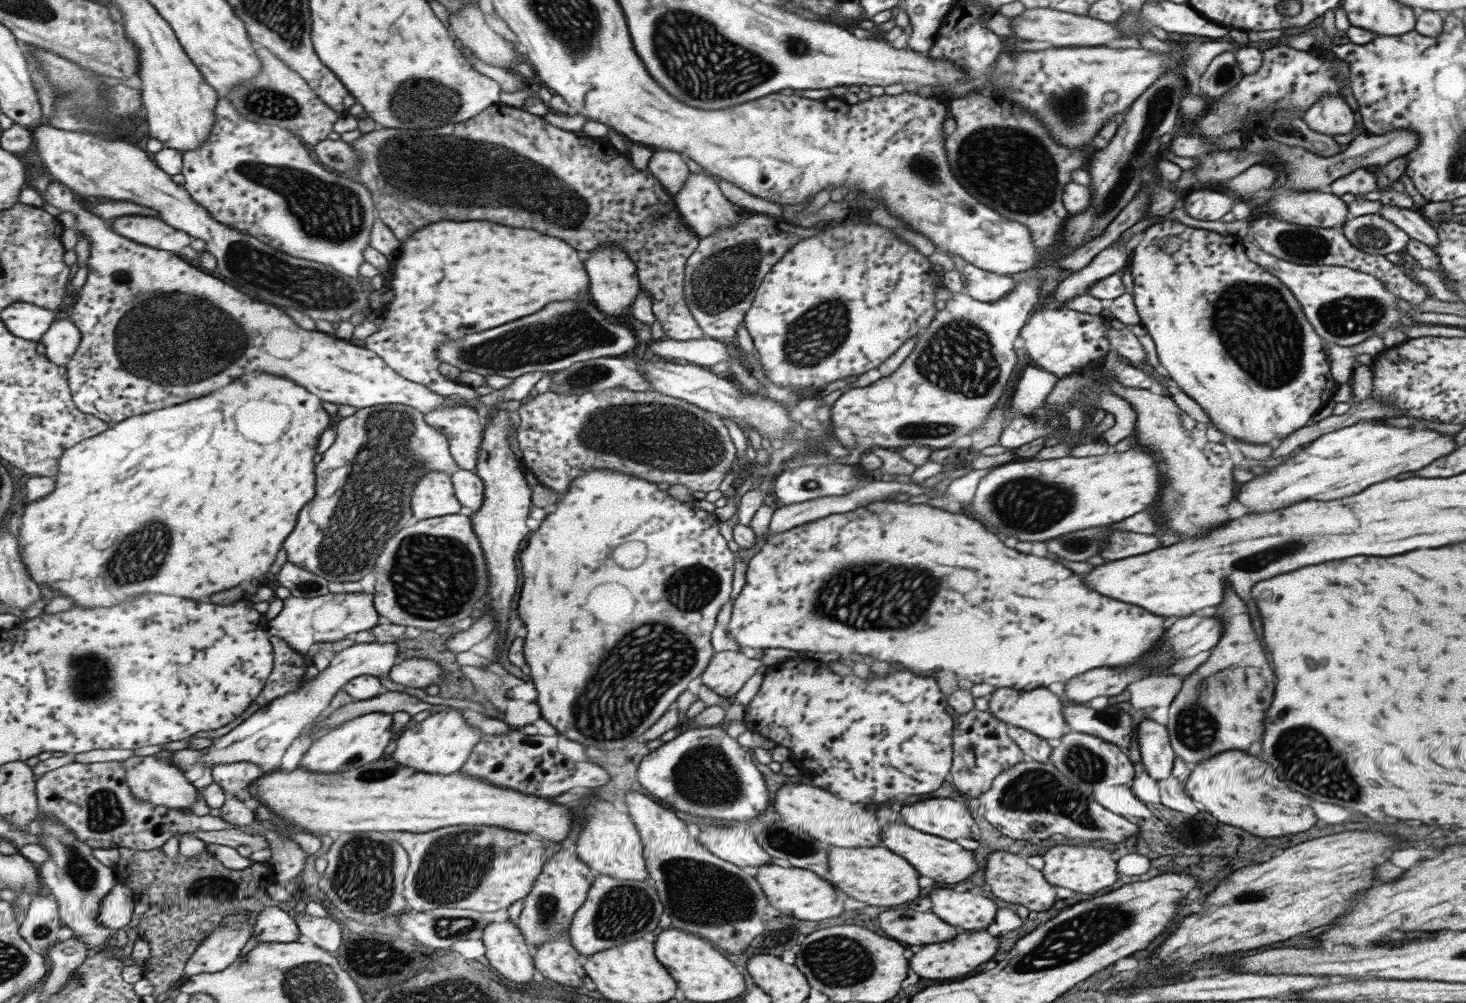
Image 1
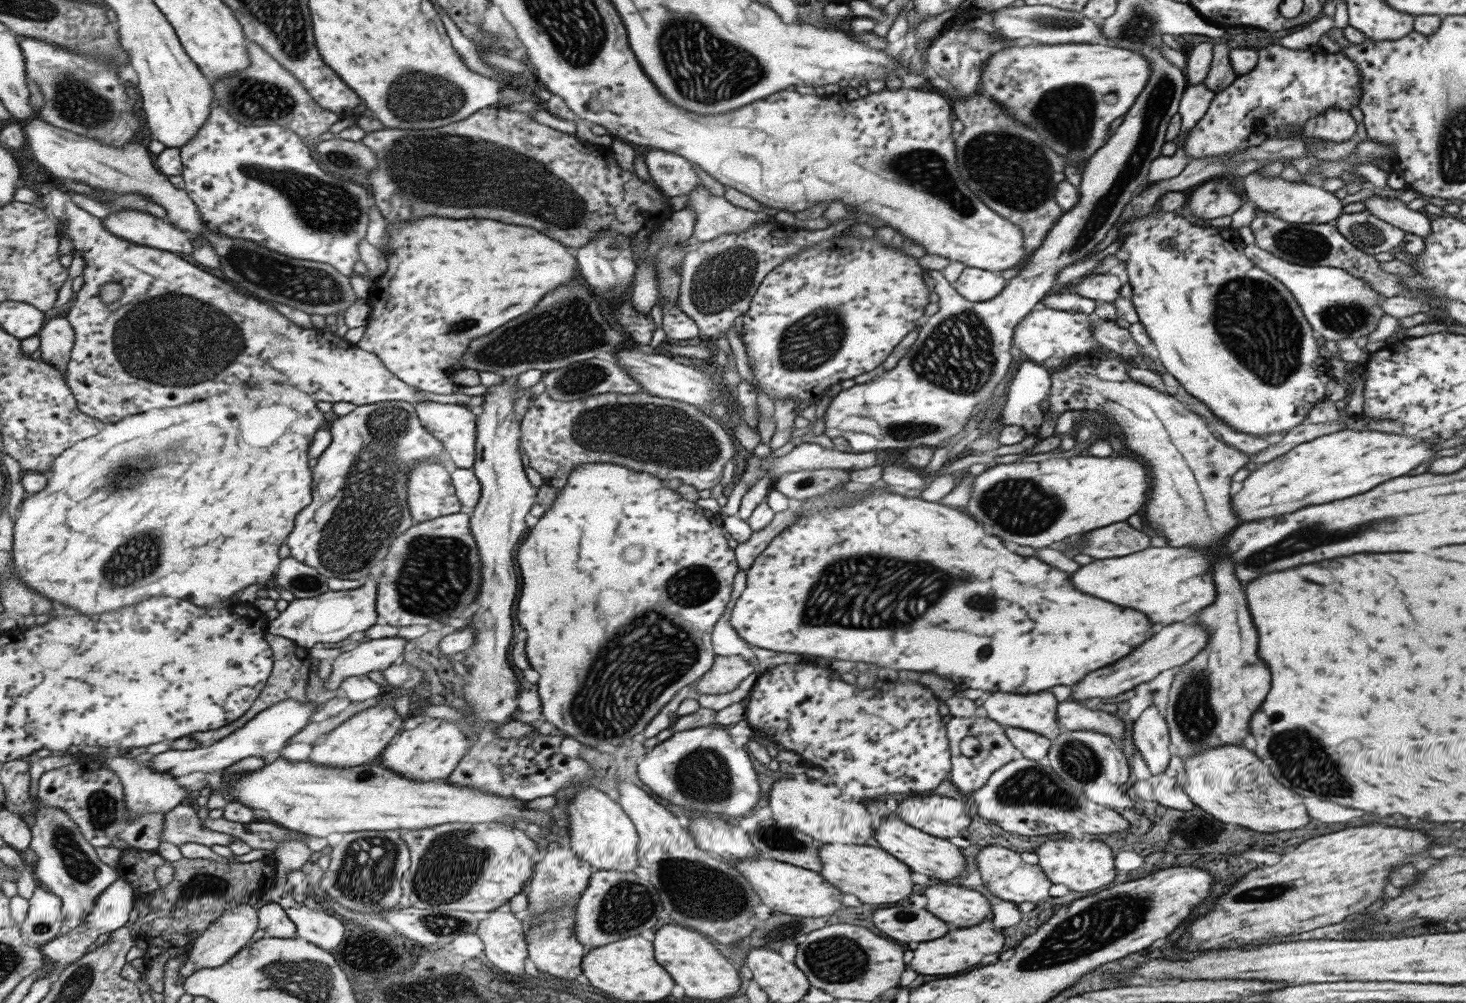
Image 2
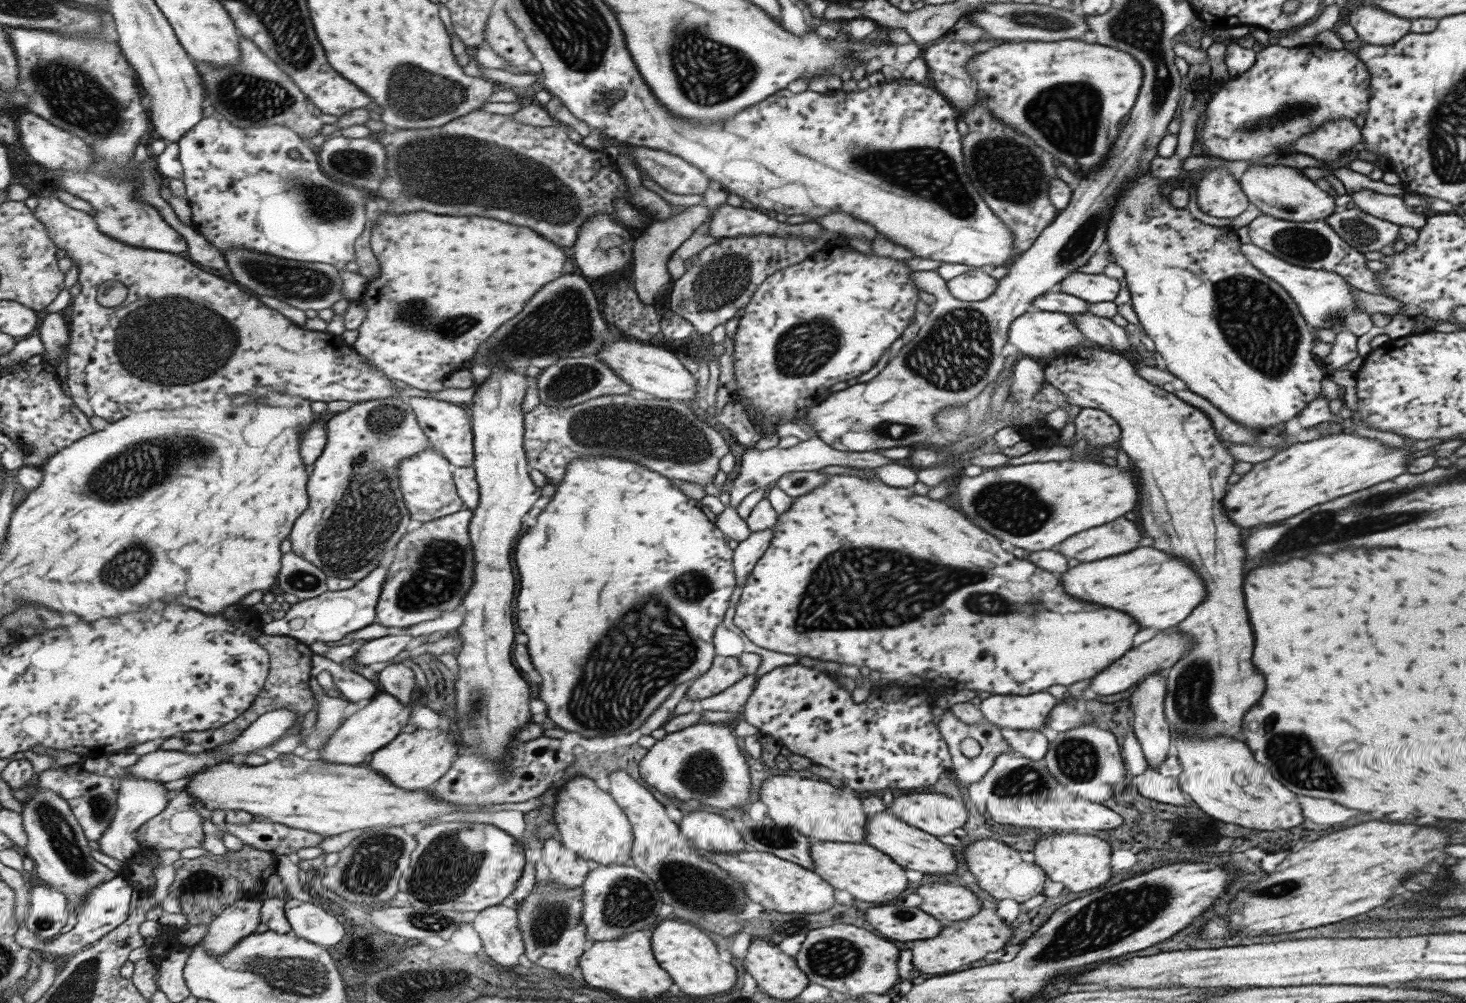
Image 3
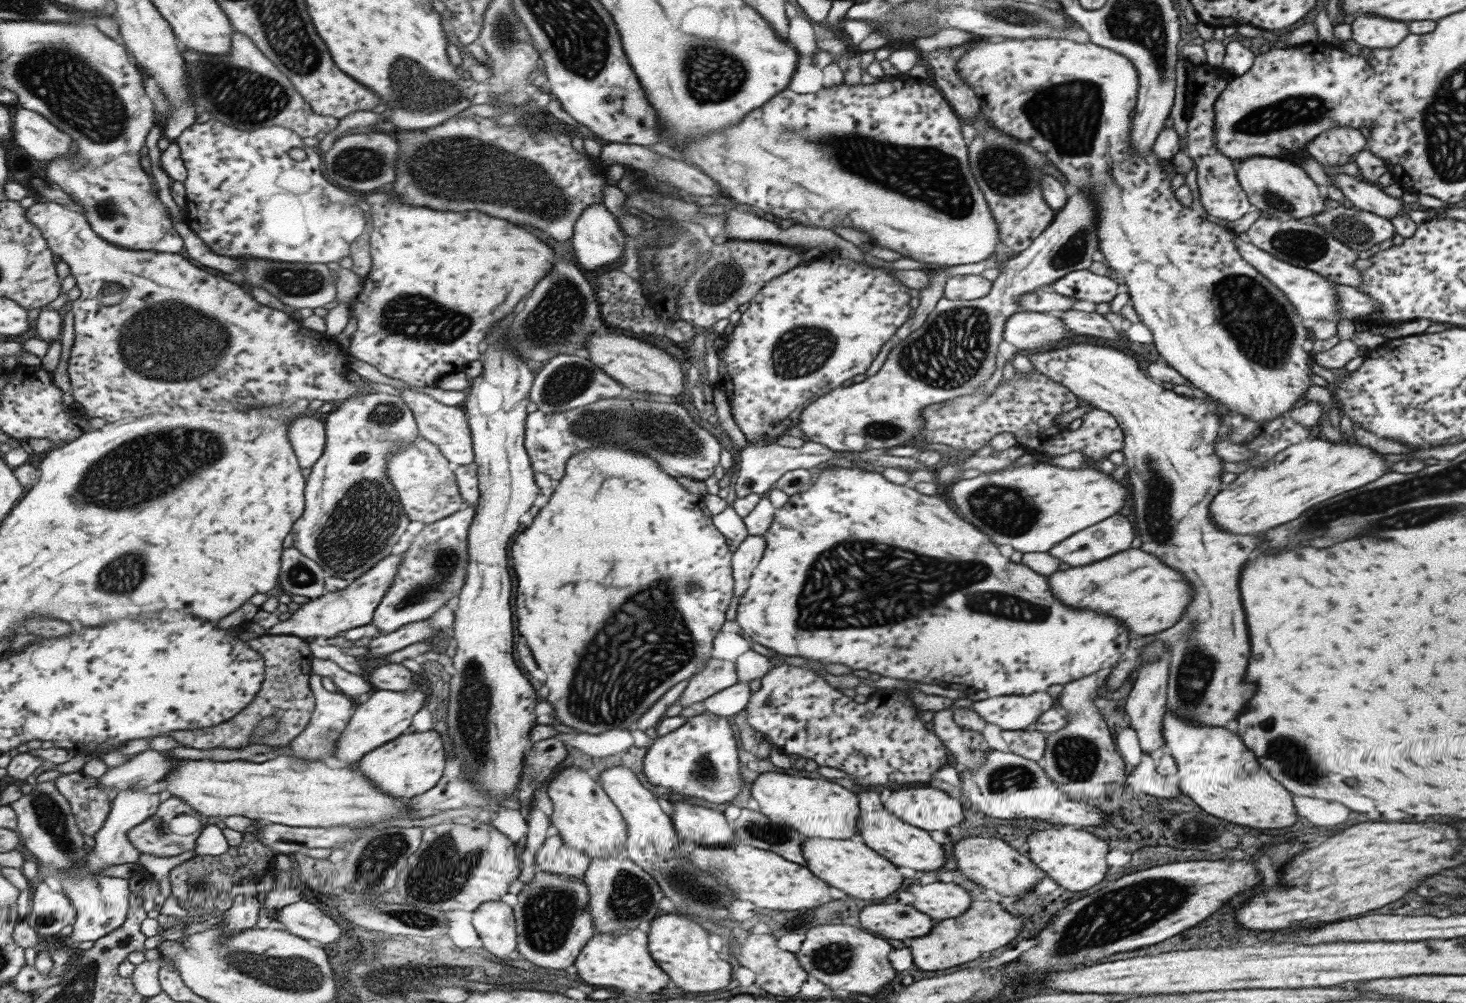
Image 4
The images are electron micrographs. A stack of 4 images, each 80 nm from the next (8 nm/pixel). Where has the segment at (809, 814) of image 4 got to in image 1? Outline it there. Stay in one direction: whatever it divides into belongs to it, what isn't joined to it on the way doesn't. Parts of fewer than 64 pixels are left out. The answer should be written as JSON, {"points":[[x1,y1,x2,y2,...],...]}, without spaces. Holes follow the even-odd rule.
{"points":[[815,783,805,786,781,785,773,796,773,808,785,826,800,829,829,847,863,848,880,846,880,829,870,808,831,796]]}

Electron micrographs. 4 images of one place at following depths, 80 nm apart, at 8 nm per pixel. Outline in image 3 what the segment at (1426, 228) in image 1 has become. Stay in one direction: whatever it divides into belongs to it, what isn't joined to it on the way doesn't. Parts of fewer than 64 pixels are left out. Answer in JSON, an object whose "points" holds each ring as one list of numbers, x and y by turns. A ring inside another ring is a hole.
{"points":[[1361,189,1348,194,1355,204,1355,207,1363,212,1374,216,1375,218,1386,220,1387,222,1396,224,1397,226,1410,226,1417,232,1426,223,1426,217,1413,213,1408,207,1403,204,1402,197,1397,195,1383,195,1369,189]]}

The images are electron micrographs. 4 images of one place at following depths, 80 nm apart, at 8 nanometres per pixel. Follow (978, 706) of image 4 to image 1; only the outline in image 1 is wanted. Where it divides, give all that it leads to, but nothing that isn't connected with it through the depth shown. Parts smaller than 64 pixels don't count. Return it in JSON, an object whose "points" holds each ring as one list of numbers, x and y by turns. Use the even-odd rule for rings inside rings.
{"points":[[1012,688,996,689,988,698,988,711,997,720,1002,720,1004,724,1031,732,1031,734,1035,734,1038,738,1051,744,1056,743,1065,734,1071,732,1064,721,1059,697,1051,694,1045,688,1034,688,1030,691,1019,691]]}

